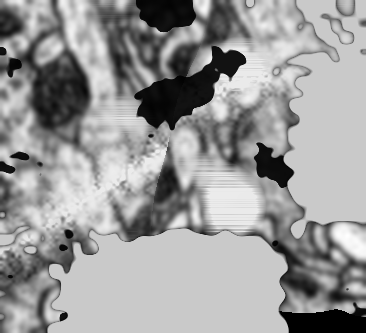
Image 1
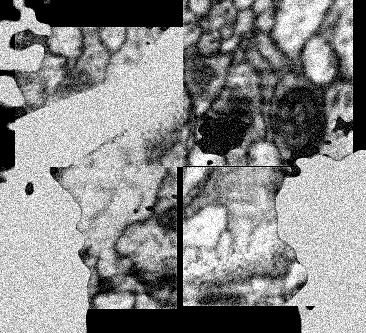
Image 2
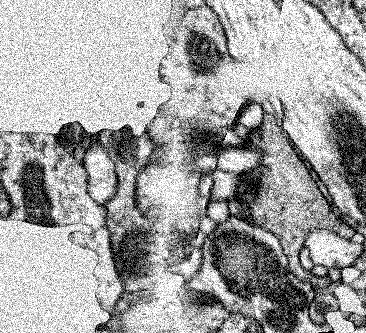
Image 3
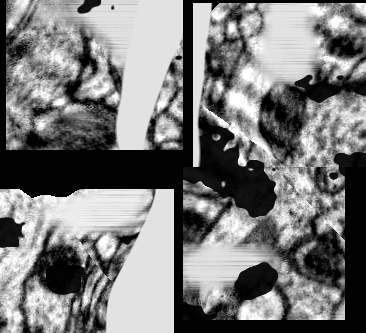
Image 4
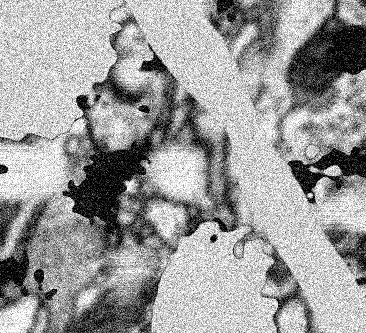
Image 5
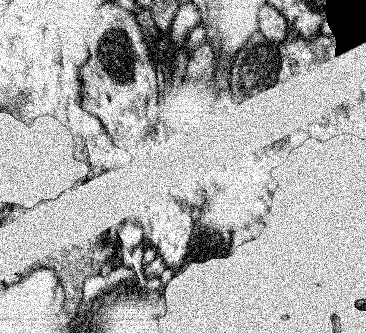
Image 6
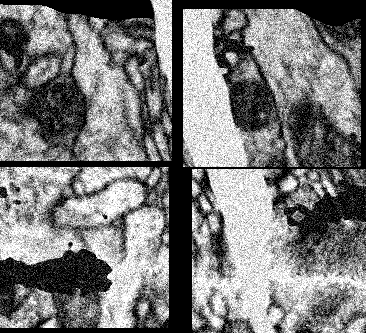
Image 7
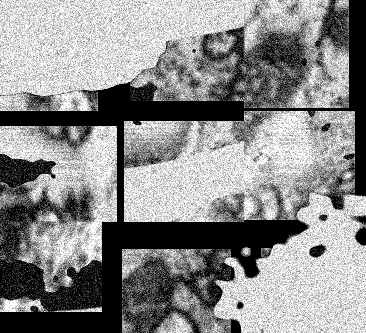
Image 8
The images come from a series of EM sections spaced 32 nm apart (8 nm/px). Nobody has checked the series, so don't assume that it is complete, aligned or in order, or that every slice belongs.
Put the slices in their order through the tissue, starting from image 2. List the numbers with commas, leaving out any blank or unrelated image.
2, 3, 6, 5, 1, 4, 8, 7

